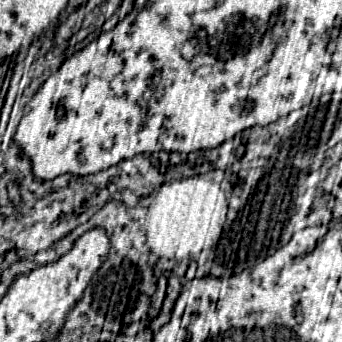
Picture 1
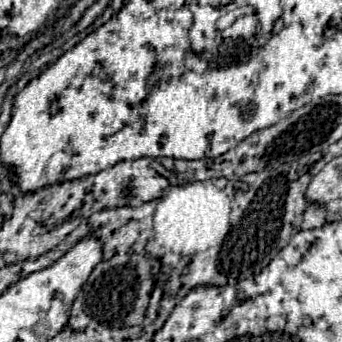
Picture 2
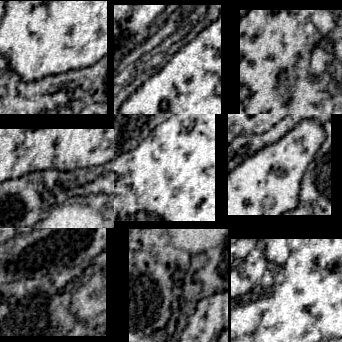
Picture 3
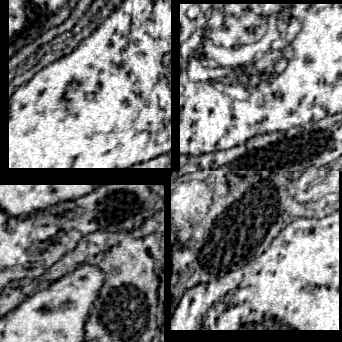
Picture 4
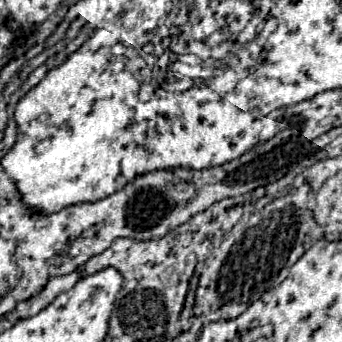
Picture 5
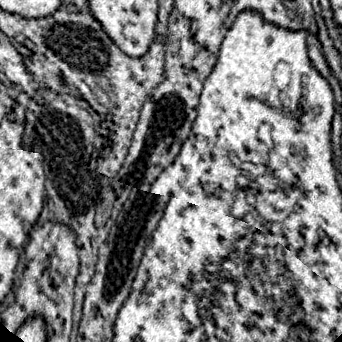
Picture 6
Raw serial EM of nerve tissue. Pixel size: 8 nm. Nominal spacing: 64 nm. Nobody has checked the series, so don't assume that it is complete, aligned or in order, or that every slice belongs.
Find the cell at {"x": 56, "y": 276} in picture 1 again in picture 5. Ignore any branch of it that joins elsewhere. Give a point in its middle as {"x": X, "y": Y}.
{"x": 75, "y": 322}

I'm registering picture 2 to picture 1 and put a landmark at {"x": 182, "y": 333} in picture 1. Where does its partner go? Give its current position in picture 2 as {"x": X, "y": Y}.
{"x": 180, "y": 334}

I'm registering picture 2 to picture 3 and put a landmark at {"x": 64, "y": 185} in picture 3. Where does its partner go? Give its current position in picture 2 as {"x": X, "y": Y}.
{"x": 183, "y": 173}

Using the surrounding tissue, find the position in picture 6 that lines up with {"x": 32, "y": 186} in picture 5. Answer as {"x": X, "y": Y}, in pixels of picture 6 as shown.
{"x": 257, "y": 44}

